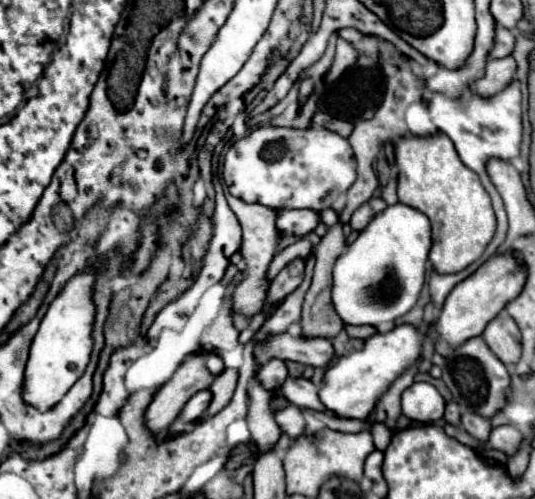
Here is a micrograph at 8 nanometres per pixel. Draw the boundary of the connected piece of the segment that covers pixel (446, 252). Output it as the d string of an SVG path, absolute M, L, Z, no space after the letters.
M408 135L394 145L398 165L398 199L422 211L432 225L430 261L438 273L458 273L474 263L492 241L496 231L496 217L490 195L480 183L480 177L468 169L448 135Z

